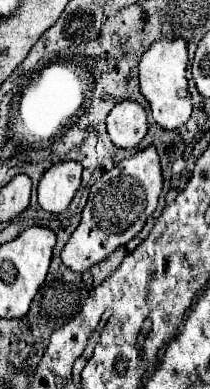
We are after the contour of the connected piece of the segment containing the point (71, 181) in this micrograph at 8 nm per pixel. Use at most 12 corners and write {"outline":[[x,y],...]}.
{"outline":[[80,162],[52,164],[38,182],[38,204],[64,212],[80,186]]}

